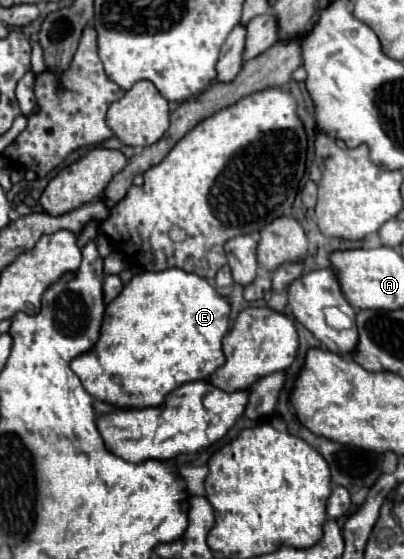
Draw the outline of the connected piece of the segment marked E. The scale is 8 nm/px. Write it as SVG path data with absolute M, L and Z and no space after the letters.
M167 268L167 270L161 270L161 272L141 272L141 274L135 274L129 284L125 284L125 288L121 290L121 294L111 304L107 304L105 316L103 316L103 324L101 324L101 336L99 336L97 344L89 352L79 354L71 362L71 370L79 376L83 388L93 398L97 398L101 402L113 404L117 408L147 408L147 406L159 406L163 402L163 398L169 392L173 392L175 388L179 388L181 384L195 382L195 380L207 380L225 362L225 356L223 356L223 350L221 350L221 340L227 334L227 326L229 326L229 304L227 304L227 300L223 296L219 296L215 292L215 288L205 278L199 278L197 274L187 274L187 272L179 270L179 268Z

